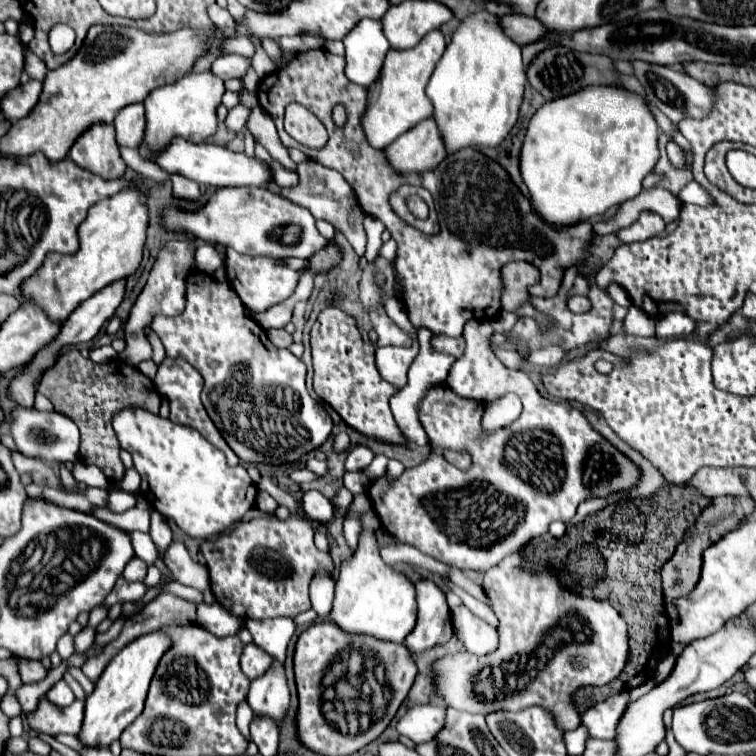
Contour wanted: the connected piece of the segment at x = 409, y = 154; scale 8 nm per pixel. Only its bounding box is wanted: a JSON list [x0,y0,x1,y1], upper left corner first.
[388,117,446,173]

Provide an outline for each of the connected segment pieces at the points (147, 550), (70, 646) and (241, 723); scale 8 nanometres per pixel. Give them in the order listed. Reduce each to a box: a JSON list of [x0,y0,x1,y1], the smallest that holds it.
[[130,531,158,566],[58,635,74,659],[236,703,252,741]]

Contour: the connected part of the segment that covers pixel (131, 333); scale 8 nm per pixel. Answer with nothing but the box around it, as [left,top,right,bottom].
[120,239,196,367]

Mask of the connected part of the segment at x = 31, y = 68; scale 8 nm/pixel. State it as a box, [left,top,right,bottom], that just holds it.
[24,51,48,81]

